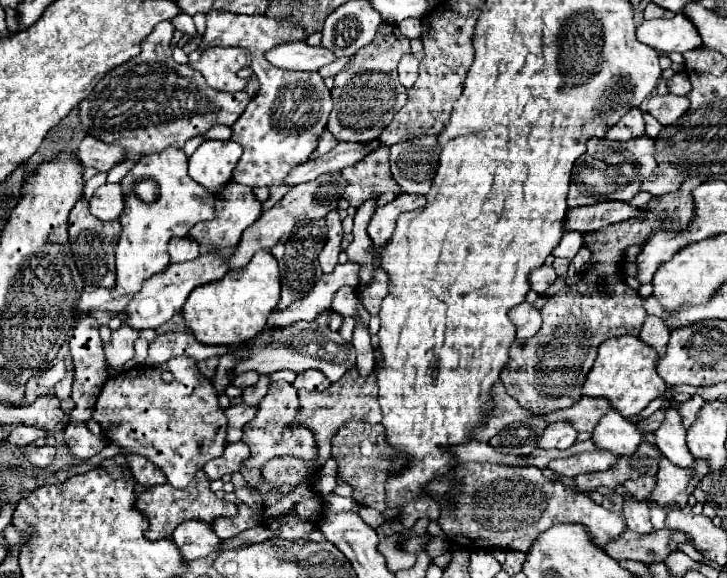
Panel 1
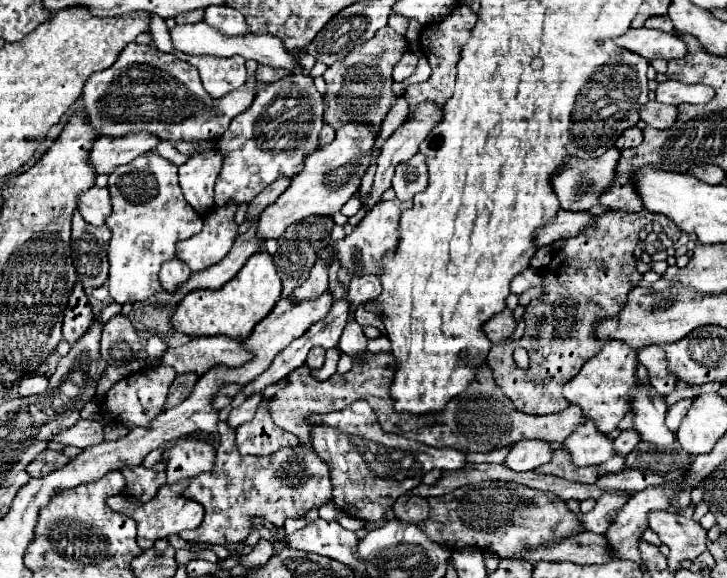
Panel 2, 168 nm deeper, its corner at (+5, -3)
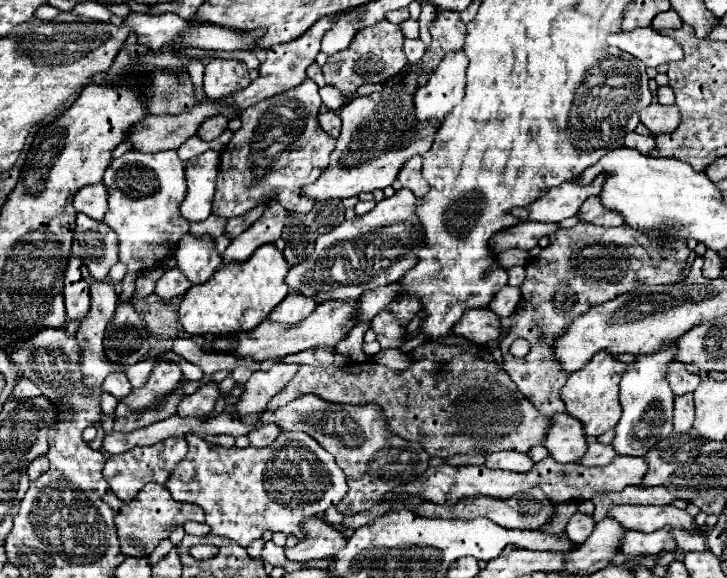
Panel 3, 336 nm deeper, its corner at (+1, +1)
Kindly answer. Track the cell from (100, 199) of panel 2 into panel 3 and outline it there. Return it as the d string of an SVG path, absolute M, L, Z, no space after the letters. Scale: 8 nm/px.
M100 182L80 188L74 196L76 212L82 212L82 214L86 214L98 222L106 214L106 202L108 202L106 200L106 188Z

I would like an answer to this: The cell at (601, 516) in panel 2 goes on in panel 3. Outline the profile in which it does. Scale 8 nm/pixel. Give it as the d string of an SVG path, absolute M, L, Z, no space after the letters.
M576 512L572 518L570 518L570 522L566 524L566 536L574 542L576 540L576 544L584 544L586 542L586 538L592 534L592 528L594 528L594 520L592 520L592 516L586 516L586 514L580 514L580 512Z

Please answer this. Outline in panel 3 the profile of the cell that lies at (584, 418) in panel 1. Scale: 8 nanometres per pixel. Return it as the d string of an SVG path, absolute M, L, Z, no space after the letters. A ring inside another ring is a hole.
M424 342L414 352L414 362L408 370L396 372L388 366L376 364L376 362L364 362L364 364L346 364L346 366L306 366L302 364L298 374L278 392L268 408L278 408L288 404L290 400L298 398L300 394L316 394L328 402L336 404L366 404L374 402L382 408L386 416L386 424L394 436L402 436L404 440L420 442L422 448L430 456L448 458L454 454L492 454L498 450L516 450L516 452L528 452L534 444L542 444L546 430L550 426L550 420L542 416L530 400L518 392L516 384L510 380L510 376L498 368L492 354L484 348L472 346L472 344L458 344L458 346L446 346L436 342ZM442 364L444 372L436 372L436 366Z

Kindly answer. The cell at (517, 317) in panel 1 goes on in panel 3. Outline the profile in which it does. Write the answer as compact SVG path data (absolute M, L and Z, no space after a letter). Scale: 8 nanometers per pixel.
M472 308L454 326L454 334L462 336L462 338L466 338L474 344L486 344L490 340L498 340L498 336L500 336L500 318L492 310Z

